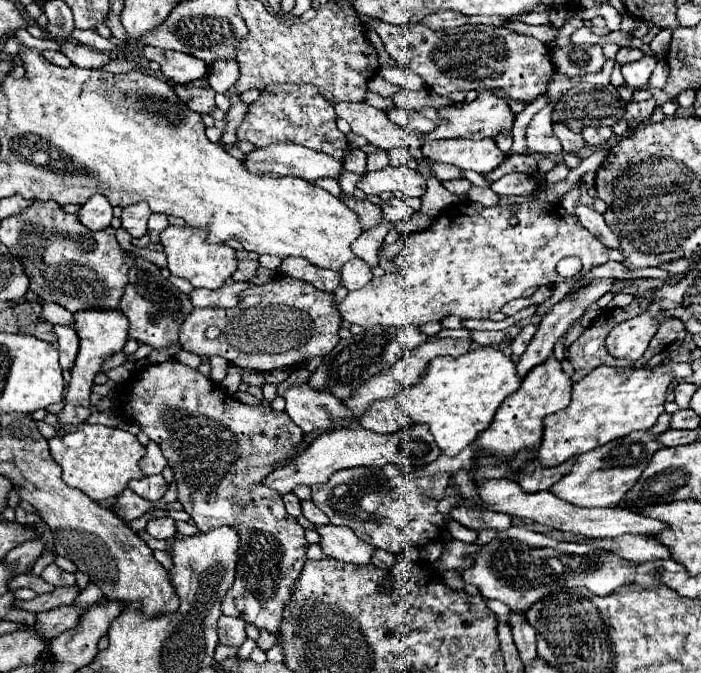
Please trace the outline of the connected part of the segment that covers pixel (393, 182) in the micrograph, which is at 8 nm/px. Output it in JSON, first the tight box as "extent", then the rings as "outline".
{"extent":[357,166,425,198],"outline":[[[387,166],[377,172],[367,172],[357,186],[367,194],[367,196],[381,196],[385,192],[389,194],[405,194],[405,196],[415,196],[421,198],[425,194],[425,178],[421,176],[419,170],[411,170],[407,166]]]}

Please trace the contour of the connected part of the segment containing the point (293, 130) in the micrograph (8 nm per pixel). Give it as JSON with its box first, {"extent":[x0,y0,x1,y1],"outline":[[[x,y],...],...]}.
{"extent":[237,84,347,160],"outline":[[[269,84],[261,88],[259,98],[249,106],[245,120],[237,128],[237,138],[247,140],[255,146],[269,146],[273,142],[295,142],[311,150],[343,160],[347,138],[335,126],[335,110],[329,100],[321,96],[315,86],[297,86],[297,84]]]}

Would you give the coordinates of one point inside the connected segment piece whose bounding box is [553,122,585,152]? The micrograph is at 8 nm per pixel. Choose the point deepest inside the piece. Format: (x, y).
(572, 142)

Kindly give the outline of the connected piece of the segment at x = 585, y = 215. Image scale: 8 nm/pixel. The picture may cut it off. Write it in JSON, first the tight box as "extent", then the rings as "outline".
{"extent":[575,204,621,250],"outline":[[[579,204],[577,210],[575,210],[575,214],[577,214],[577,218],[581,220],[581,224],[583,224],[589,232],[593,232],[593,236],[597,236],[607,248],[621,250],[619,238],[617,238],[617,236],[613,234],[613,230],[605,224],[605,220],[603,220],[603,216],[601,216],[599,212],[595,212],[595,210],[589,208],[589,206]]]}

